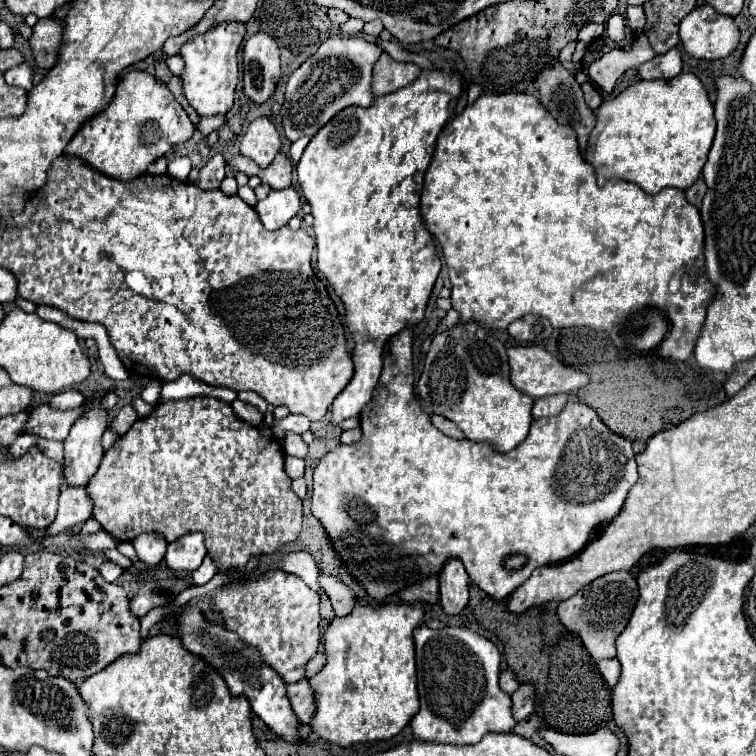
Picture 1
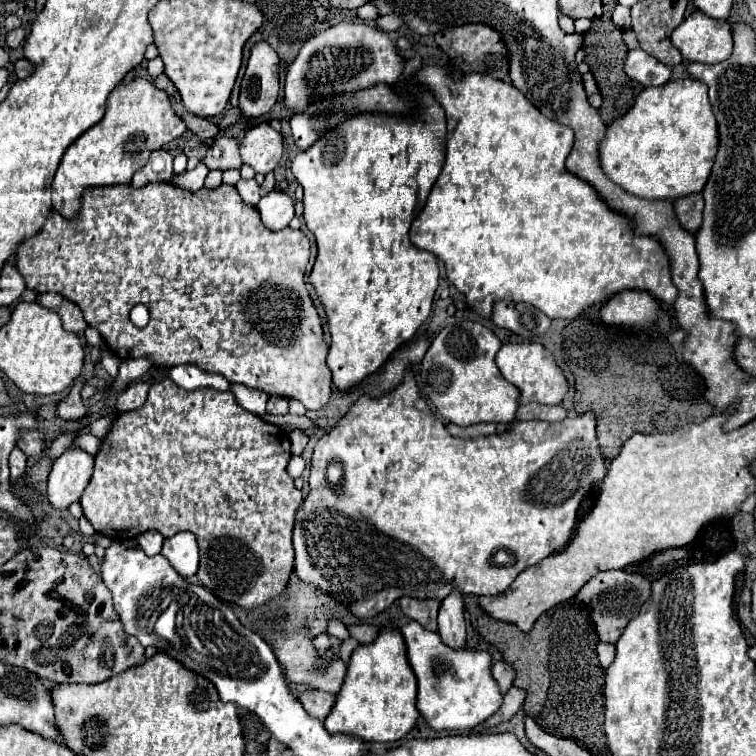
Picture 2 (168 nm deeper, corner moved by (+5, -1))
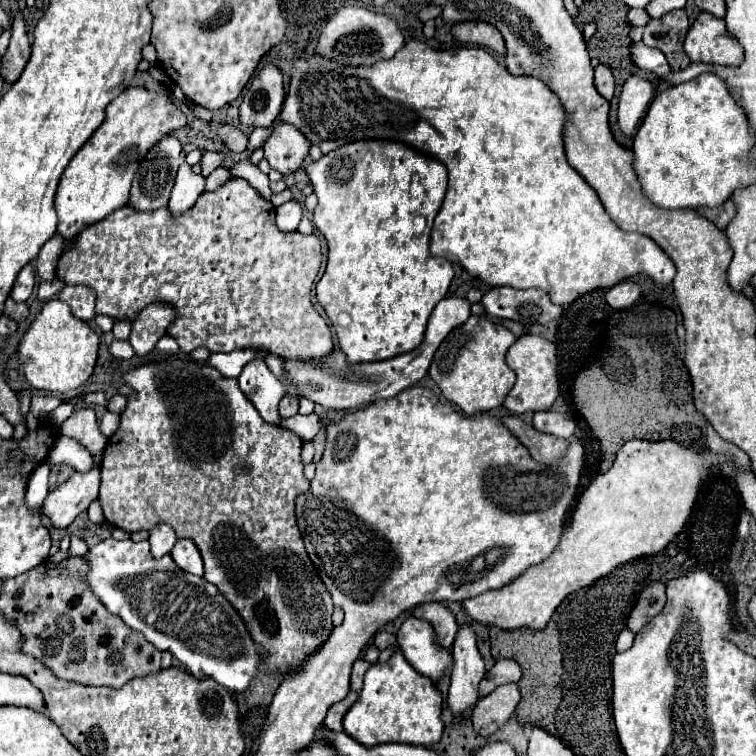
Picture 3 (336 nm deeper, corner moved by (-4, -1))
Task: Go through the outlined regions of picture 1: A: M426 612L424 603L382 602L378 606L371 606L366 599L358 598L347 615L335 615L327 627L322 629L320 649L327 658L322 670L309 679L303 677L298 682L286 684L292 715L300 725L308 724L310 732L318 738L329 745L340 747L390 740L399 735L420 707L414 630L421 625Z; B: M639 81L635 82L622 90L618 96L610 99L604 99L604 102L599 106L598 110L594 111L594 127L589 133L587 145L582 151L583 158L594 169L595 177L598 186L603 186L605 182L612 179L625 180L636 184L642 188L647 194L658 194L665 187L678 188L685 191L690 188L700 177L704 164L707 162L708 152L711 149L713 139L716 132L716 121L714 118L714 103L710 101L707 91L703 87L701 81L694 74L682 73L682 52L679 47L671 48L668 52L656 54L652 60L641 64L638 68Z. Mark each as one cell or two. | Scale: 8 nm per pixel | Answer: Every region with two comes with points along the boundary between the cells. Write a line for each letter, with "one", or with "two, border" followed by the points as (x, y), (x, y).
A: two, border (308, 679), (307, 685), (310, 688), (314, 704), (314, 710), (307, 721), (308, 723)
B: two, border (682, 73), (678, 73), (670, 78), (640, 79)

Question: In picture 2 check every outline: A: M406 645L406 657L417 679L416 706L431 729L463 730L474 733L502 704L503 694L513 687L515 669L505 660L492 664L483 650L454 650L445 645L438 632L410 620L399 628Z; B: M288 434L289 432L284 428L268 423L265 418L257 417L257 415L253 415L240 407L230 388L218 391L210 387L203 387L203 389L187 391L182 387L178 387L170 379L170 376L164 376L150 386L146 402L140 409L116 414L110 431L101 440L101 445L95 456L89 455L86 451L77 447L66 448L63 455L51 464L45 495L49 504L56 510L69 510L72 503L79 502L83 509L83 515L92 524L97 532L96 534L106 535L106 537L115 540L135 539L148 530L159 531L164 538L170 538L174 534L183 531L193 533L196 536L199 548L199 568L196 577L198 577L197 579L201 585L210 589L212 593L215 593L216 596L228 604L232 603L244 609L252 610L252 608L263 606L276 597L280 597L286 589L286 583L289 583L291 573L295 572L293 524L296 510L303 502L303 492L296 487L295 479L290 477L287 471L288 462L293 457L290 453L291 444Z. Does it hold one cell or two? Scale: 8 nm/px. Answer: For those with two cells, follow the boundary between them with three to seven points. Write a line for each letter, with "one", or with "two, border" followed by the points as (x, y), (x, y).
A: two, border (492, 664), (490, 666), (490, 676), (497, 685), (497, 688), (503, 693)
B: two, border (94, 456), (94, 466), (90, 480), (81, 493), (79, 501)

